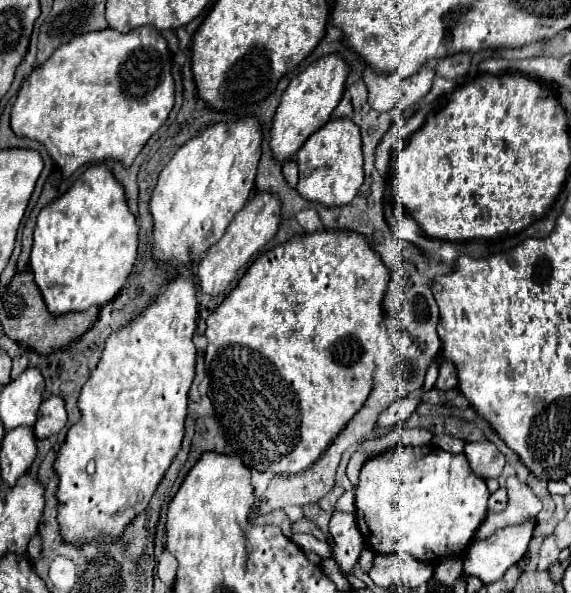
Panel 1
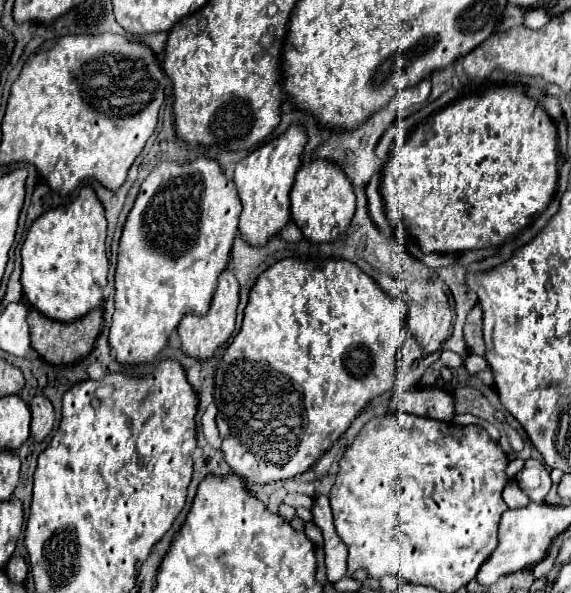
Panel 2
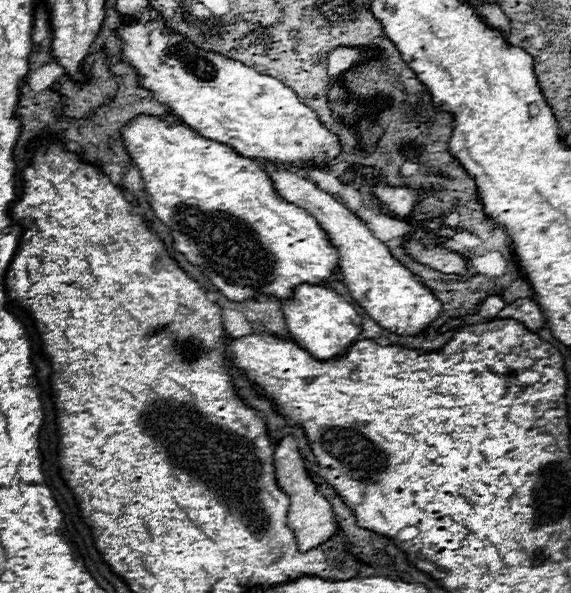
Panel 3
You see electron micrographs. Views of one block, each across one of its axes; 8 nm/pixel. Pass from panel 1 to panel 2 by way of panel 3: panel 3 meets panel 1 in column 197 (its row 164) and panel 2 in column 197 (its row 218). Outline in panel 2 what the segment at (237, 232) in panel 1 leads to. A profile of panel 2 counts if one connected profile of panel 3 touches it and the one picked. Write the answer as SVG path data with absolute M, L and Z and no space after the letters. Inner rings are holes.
M224 270L218 278L218 288L212 298L212 306L204 316L196 314L186 314L184 320L178 326L178 336L182 342L182 352L196 358L196 360L208 360L216 354L220 346L224 346L232 332L234 332L234 322L236 322L236 308L238 308L238 282L230 270Z

